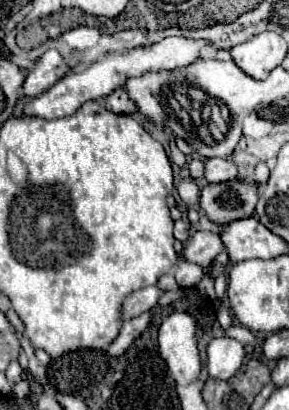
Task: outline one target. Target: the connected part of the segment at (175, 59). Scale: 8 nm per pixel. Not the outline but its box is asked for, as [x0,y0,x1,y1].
[23,37,211,119]

